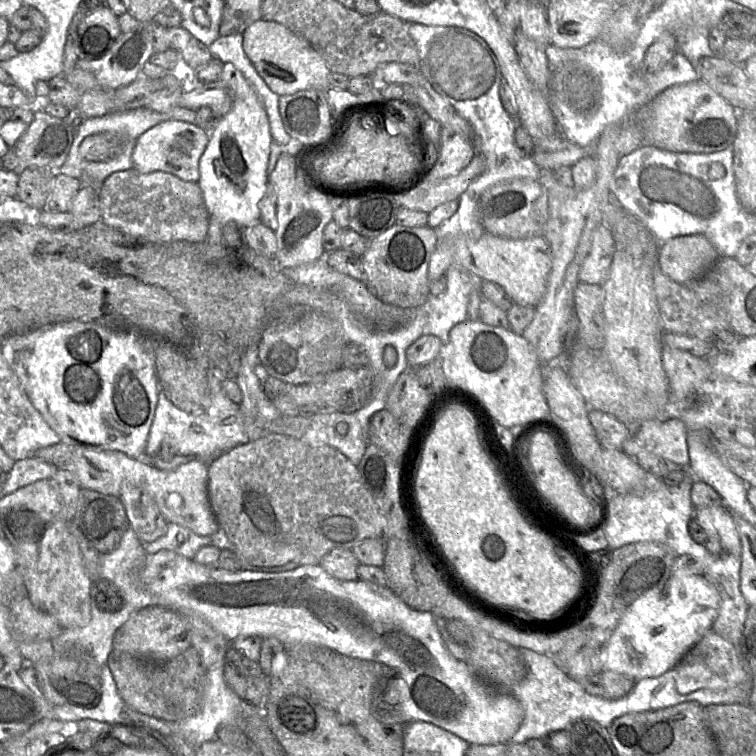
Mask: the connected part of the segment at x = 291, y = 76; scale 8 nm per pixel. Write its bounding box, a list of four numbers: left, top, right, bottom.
[243,20,328,95]

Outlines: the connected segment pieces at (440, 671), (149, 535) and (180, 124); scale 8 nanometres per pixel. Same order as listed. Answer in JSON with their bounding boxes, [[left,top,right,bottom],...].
[[141,550,524,744],[119,483,169,543],[132,120,210,182]]

